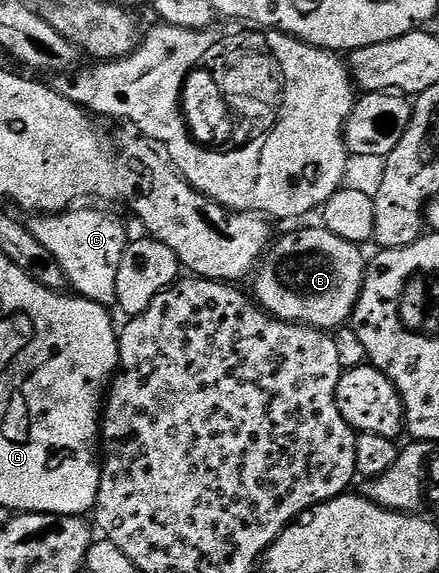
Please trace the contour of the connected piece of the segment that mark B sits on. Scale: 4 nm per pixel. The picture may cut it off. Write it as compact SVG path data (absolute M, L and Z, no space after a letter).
M323 226L304 228L301 232L292 232L279 240L280 237L269 247L262 263L255 269L256 281L253 282L251 291L256 303L271 316L277 316L291 324L305 324L307 328L321 330L333 330L332 328L340 328L343 324L345 327L351 321L364 285L366 256L364 260L360 253L363 252L361 245L346 242L346 238L338 238L338 234Z

